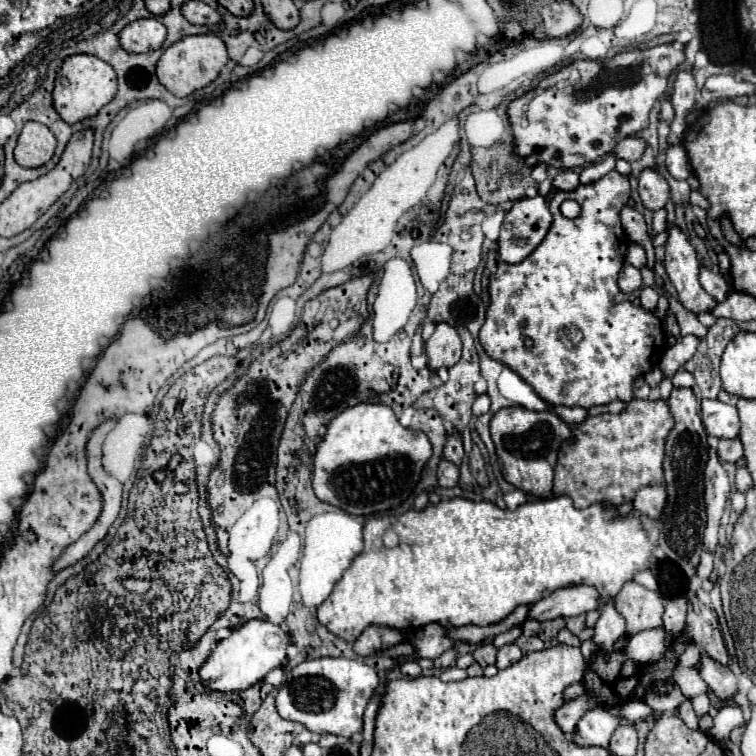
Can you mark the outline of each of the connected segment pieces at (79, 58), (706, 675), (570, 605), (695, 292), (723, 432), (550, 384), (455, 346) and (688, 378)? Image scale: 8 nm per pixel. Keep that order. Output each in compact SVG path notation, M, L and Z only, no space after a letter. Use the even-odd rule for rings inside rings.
M92 54L68 56L56 74L54 90L52 90L54 108L60 114L60 118L68 124L74 124L88 116L94 116L106 102L110 102L110 98L114 98L114 94L116 94L114 68Z
M708 654L700 656L700 676L718 698L732 698L738 688L734 672Z
M570 584L554 592L533 605L533 618L542 622L558 616L578 616L600 606L602 594L594 586Z
M674 224L668 226L666 232L668 232L668 240L664 246L666 248L664 266L670 276L670 282L678 290L678 298L682 306L694 314L710 312L718 302L698 282L700 262L694 246L688 242L686 234Z
M700 400L700 418L708 436L716 438L736 438L738 436L738 412L736 406L724 404L720 400Z
M612 170L596 182L580 184L574 192L556 192L550 200L550 212L554 222L540 242L540 246L522 262L508 264L498 262L496 272L490 276L490 306L486 312L486 322L480 328L480 344L486 354L528 382L536 394L552 406L602 406L614 400L632 400L632 382L650 372L666 352L666 334L662 330L660 318L632 302L614 302L618 288L618 272L624 266L628 236L620 224L620 210L628 204L630 180L628 176ZM564 200L576 200L582 208L580 216L568 220L560 214L560 204ZM572 330L580 330L582 340L570 344ZM530 338L534 346L528 350L524 340Z
M440 322L434 334L426 340L426 356L430 370L438 370L440 366L454 366L462 352L462 340L454 326L448 322Z
M678 370L674 376L672 376L672 384L678 388L678 386L682 386L682 388L694 388L694 376L688 372L688 370Z

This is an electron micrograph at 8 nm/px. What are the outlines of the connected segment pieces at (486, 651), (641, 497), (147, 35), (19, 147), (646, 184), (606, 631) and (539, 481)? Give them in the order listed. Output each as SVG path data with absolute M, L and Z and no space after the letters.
M486 642L486 644L482 644L480 648L474 650L474 658L476 658L476 662L478 662L482 668L486 668L488 664L494 664L496 652L498 652L496 646L494 646L492 642Z
M644 486L638 490L632 506L642 516L658 518L664 502L666 502L666 488L664 486Z
M158 18L134 20L120 32L120 46L126 52L158 50L166 38L166 28Z
M26 122L18 136L14 158L24 168L38 168L54 156L54 148L56 138L44 124Z
M644 168L638 178L638 192L646 208L660 210L670 200L670 186L668 180L656 172L654 168Z
M610 600L606 604L602 604L600 610L602 610L602 614L600 614L600 620L596 622L596 636L594 636L594 640L596 640L598 648L604 654L612 654L614 652L614 644L628 634L626 622L614 610Z
M510 406L510 408L498 410L492 416L490 432L492 432L492 440L496 444L498 460L502 464L504 480L514 484L518 490L522 490L526 494L550 498L558 448L560 448L562 440L572 436L570 426L566 422L562 422L550 410L536 412L536 410L528 410L522 406Z

